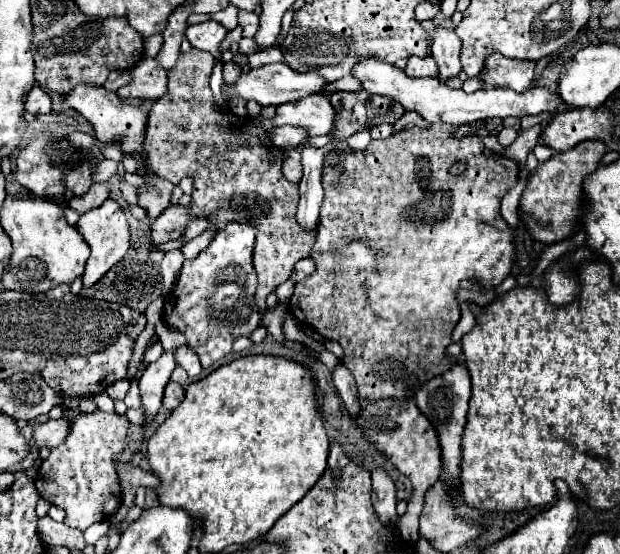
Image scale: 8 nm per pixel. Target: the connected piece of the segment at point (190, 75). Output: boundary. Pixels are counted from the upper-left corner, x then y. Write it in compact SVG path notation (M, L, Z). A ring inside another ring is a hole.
M191 49L189 53L181 53L177 59L177 65L169 69L169 89L163 97L159 97L153 103L153 109L149 113L149 125L145 133L145 151L147 159L154 173L162 179L171 181L180 180L185 176L193 179L193 193L191 203L187 207L173 205L163 211L159 219L155 219L151 227L151 239L155 243L165 241L177 241L185 235L187 221L193 217L207 217L211 225L221 231L227 223L239 221L239 223L251 223L257 229L257 241L253 249L255 259L255 271L259 277L257 287L257 307L265 311L265 299L269 293L273 293L283 281L287 281L293 273L293 267L299 259L309 257L315 237L315 231L305 231L297 219L297 203L299 203L299 187L291 181L287 181L281 173L281 163L285 157L285 151L275 147L267 135L267 131L253 119L253 117L239 117L233 113L219 113L215 109L215 99L209 89L209 77L215 65L215 57L207 51Z

